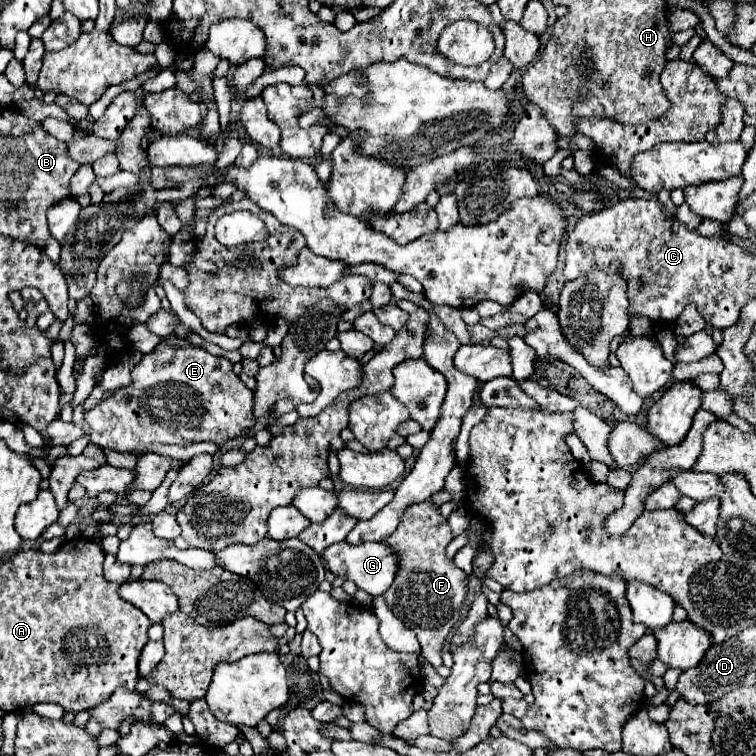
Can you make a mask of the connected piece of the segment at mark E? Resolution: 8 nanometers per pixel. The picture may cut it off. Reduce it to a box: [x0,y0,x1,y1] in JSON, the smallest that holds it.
[84,344,254,454]

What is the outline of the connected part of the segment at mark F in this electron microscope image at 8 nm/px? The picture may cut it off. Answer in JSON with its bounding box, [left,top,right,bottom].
[384,500,468,668]

